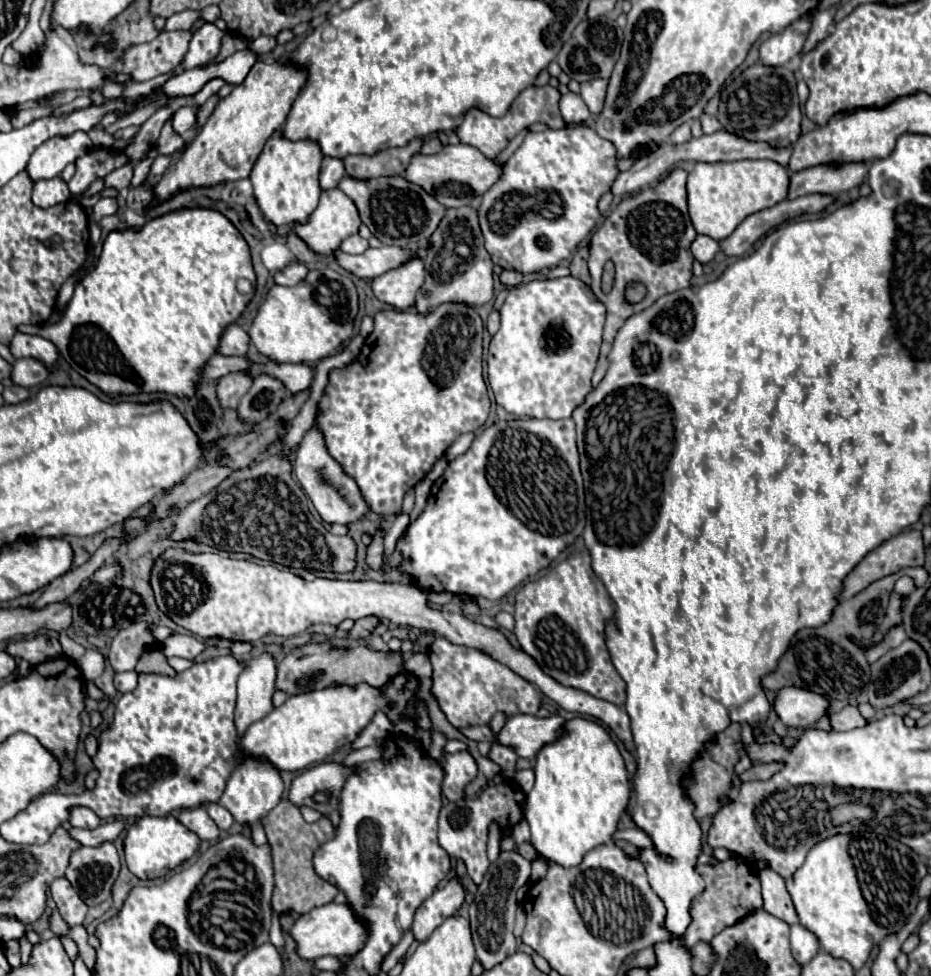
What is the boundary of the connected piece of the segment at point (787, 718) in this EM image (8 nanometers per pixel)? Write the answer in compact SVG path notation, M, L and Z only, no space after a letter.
M785 687L777 693L773 703L775 713L787 727L813 727L823 715L827 715L831 703L817 693L799 687Z

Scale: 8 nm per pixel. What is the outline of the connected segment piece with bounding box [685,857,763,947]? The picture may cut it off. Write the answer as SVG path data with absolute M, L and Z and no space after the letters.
M741 857L719 861L715 867L711 867L711 865L697 865L697 871L701 873L701 877L705 881L705 891L691 905L693 923L689 925L689 929L685 933L685 943L691 945L691 947L697 941L711 941L711 937L719 935L725 927L735 925L747 913L757 911L763 905L757 873Z

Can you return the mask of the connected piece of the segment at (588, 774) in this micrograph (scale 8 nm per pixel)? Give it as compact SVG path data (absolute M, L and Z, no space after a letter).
M583 717L565 721L565 733L537 753L535 785L523 811L531 827L531 845L539 857L553 863L579 865L593 847L611 841L619 817L629 805L629 795L627 769L607 729Z

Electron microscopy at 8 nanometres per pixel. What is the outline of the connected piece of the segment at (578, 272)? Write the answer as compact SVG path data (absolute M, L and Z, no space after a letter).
M579 247L579 251L573 255L573 261L569 263L569 271L575 279L581 279L585 285L591 283L591 275L589 275L589 269L587 269L587 255L589 255L589 249L587 247Z

